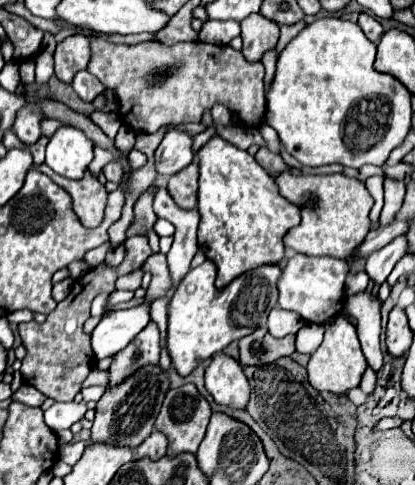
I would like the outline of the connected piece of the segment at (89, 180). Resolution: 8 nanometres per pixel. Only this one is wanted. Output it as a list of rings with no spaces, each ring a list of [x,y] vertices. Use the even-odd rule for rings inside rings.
[[[45,163],[33,164],[32,167],[48,175],[58,186],[62,186],[72,196],[74,212],[82,220],[82,224],[92,228],[92,226],[98,226],[102,222],[108,192],[104,190],[104,186],[98,182],[98,178],[90,170],[86,170],[80,180],[70,180],[70,178],[62,178],[58,174],[54,174]]]

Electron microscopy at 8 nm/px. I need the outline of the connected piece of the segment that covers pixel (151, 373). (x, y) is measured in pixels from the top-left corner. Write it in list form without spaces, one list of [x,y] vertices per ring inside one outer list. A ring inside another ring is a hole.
[[[148,364],[128,378],[124,378],[120,384],[110,384],[110,370],[92,370],[88,378],[82,382],[82,388],[88,386],[104,386],[106,392],[98,400],[96,406],[96,418],[92,426],[92,436],[90,444],[112,444],[112,446],[124,446],[124,448],[138,448],[152,432],[154,432],[154,422],[160,412],[162,400],[170,388],[170,378],[168,374],[156,364]]]

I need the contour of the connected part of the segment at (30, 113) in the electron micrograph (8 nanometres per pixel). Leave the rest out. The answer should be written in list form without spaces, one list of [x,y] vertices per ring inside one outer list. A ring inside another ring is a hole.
[[[34,106],[22,108],[22,112],[18,112],[18,116],[16,116],[16,124],[12,126],[12,130],[24,144],[32,144],[34,140],[38,140],[42,136],[42,130],[40,130],[42,118],[44,116],[42,116],[42,112],[38,112],[38,108],[34,108]]]

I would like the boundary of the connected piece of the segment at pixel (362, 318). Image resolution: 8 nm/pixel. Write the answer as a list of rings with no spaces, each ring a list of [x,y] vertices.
[[[362,290],[354,296],[346,298],[344,312],[356,320],[358,338],[362,344],[362,352],[368,364],[378,372],[382,366],[382,352],[380,352],[380,308],[382,302],[372,292]]]

